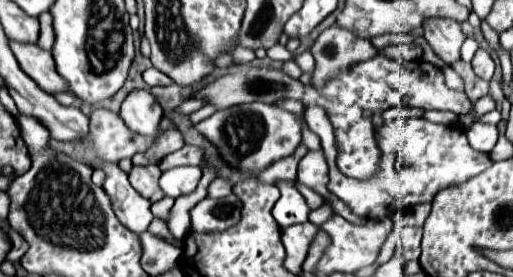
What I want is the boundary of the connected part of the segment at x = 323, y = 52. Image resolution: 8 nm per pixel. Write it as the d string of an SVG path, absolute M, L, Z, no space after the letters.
M331 26L323 30L317 42L311 46L311 54L315 58L315 74L311 82L323 82L355 62L363 62L373 58L379 50L371 44L371 40L357 38L349 34L349 30L341 30L339 26Z

